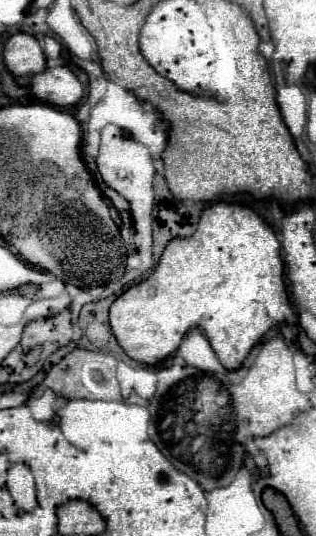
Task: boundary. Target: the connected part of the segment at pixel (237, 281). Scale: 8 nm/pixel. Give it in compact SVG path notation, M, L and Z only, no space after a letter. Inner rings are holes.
M227 203L207 207L199 219L195 235L187 239L173 239L165 247L155 271L145 281L131 285L109 309L109 324L117 343L131 359L150 366L175 353L183 335L191 327L201 327L221 365L233 371L243 365L245 357L263 339L263 335L279 323L299 327L283 281L281 243L255 211Z

